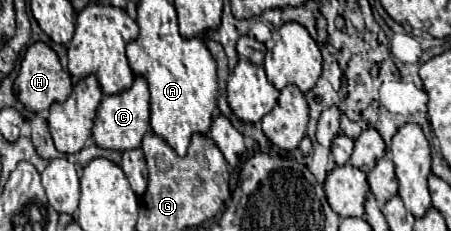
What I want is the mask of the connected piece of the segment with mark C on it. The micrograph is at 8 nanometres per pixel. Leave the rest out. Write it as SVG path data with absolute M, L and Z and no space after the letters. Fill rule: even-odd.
M137 76L133 86L115 96L103 96L101 106L97 110L97 118L93 124L93 138L99 148L127 152L141 146L143 136L149 130L149 98L147 98L147 82Z

